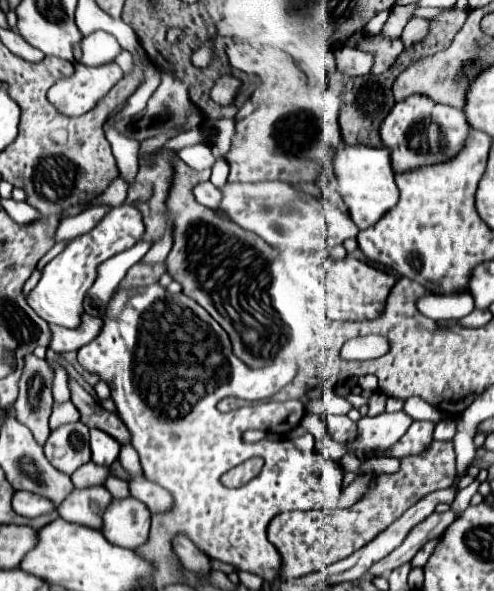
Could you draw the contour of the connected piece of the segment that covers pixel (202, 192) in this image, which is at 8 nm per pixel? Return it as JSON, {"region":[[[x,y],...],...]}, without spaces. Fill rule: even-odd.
{"region":[[[210,181],[206,183],[198,183],[198,187],[192,189],[194,193],[194,199],[204,205],[204,207],[210,207],[210,209],[218,209],[218,199],[220,199],[220,189],[214,187]]]}

